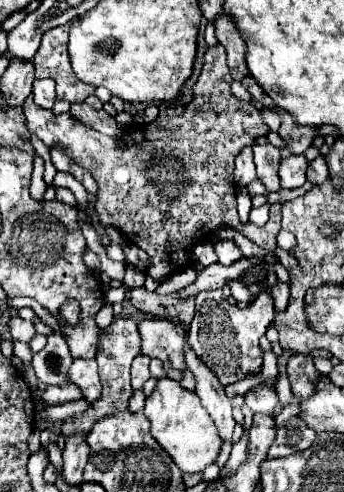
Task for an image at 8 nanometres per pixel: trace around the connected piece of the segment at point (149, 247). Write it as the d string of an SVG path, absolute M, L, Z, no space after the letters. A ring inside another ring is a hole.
M219 44L219 46L213 46L213 48L207 48L207 52L205 52L205 56L203 56L203 70L201 70L201 76L199 76L199 80L195 82L195 86L193 86L193 98L191 98L191 102L187 102L187 104L181 104L181 106L173 106L173 104L161 104L159 106L159 116L157 116L157 120L155 122L151 122L151 124L143 124L143 126L135 126L135 128L131 128L131 130L125 130L121 136L115 136L115 138L109 138L109 136L105 136L105 134L101 134L101 132L97 132L97 130L93 130L91 126L85 126L83 122L77 122L69 112L63 112L63 114L53 114L51 110L45 110L45 108L41 108L41 106L37 106L35 102L33 102L33 96L29 94L27 98L25 98L25 102L23 102L23 114L25 114L25 124L27 124L27 130L31 132L31 134L35 134L35 136L39 136L47 146L51 146L53 142L59 142L59 144L65 144L65 148L67 148L67 152L73 156L73 160L77 162L77 164L81 164L85 170L89 170L89 174L97 180L97 184L99 184L99 192L97 192L97 202L95 202L95 210L97 210L97 214L99 214L99 220L101 220L101 224L103 226L107 226L107 224L111 224L111 226L117 226L123 234L125 234L126 239L139 246L141 250L145 250L145 252L149 252L151 256L149 256L149 268L147 268L147 274L149 276L153 276L155 280L163 280L165 276L169 276L169 274L173 274L175 270L179 270L179 268L185 268L187 264L193 264L189 258L189 250L191 250L191 246L193 244L197 244L197 242L201 242L201 240L207 240L209 238L209 234L215 234L217 230L219 230L219 226L233 226L233 228L237 228L237 230L241 230L251 242L254 242L256 245L273 252L277 246L276 238L281 230L281 206L282 202L276 202L271 205L270 208L270 218L269 222L264 227L253 226L253 224L247 224L247 226L241 226L239 224L239 216L237 216L237 202L235 202L235 182L233 182L233 168L235 168L235 158L237 158L237 154L241 152L241 148L243 146L247 146L247 144L255 144L255 138L257 136L265 136L267 132L269 132L269 128L267 128L267 124L263 124L263 120L261 120L261 116L259 116L259 110L253 106L253 104L249 104L249 102L239 102L237 98L233 98L231 96L231 90L229 90L229 86L231 86L231 82L233 82L233 78L231 78L231 72L229 72L229 66L227 66L227 54L225 54L225 48ZM173 164L179 164L179 174L173 174L171 172L171 166Z

